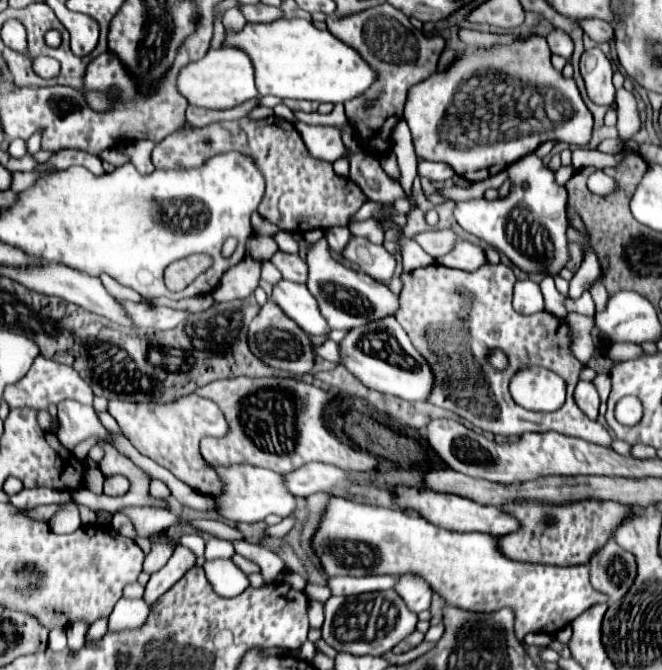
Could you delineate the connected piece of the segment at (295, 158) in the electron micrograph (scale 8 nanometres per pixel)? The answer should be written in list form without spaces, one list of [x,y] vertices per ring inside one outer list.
[[[276,115],[256,121],[248,117],[238,121],[220,121],[202,129],[184,127],[154,147],[152,161],[158,169],[196,169],[210,157],[228,151],[238,151],[254,159],[258,171],[266,179],[266,193],[260,201],[258,213],[282,231],[306,233],[310,229],[346,225],[368,201],[352,179],[348,181],[346,177],[334,173],[332,163],[312,157],[296,127]]]

